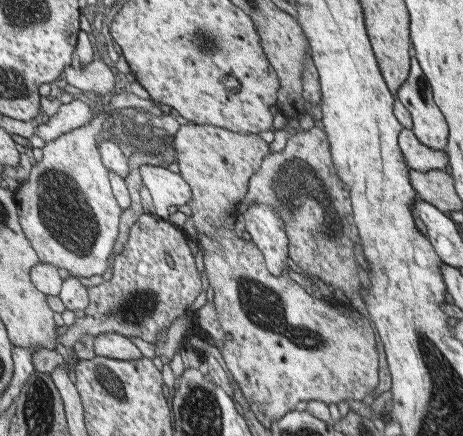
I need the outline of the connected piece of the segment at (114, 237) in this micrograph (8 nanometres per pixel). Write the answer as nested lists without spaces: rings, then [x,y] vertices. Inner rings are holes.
[[[99,113],[90,124],[46,143],[42,148],[42,160],[33,165],[29,179],[16,191],[16,198],[21,206],[20,220],[32,246],[38,251],[41,262],[64,268],[74,277],[102,277],[109,269],[109,260],[119,240],[123,208],[113,192],[111,170],[104,164],[99,149],[101,138],[105,137],[102,130],[104,121],[105,116]],[[42,208],[68,208],[70,222],[74,222],[76,216],[76,222],[84,224],[86,216],[86,254],[68,250],[52,234],[46,218],[42,218]],[[88,228],[96,228],[96,236],[90,236]]]

